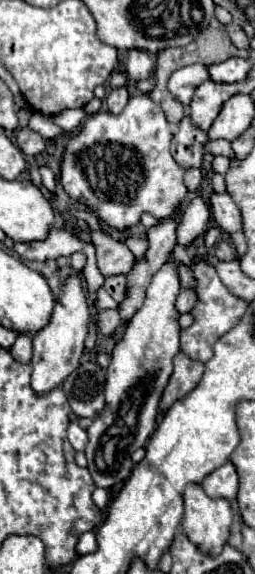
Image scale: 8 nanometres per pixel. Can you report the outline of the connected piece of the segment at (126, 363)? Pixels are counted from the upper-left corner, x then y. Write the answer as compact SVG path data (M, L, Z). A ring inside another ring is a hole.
M170 259L160 267L160 271L152 277L144 305L130 319L124 337L116 343L112 351L112 361L106 371L106 407L88 427L88 445L86 459L88 471L98 487L110 489L112 485L128 479L132 471L132 451L144 447L150 435L156 429L160 415L160 397L172 375L172 359L180 351L180 325L178 325L178 309L176 297L180 293L178 283L178 267L170 263ZM142 379L150 379L150 387L142 383Z

